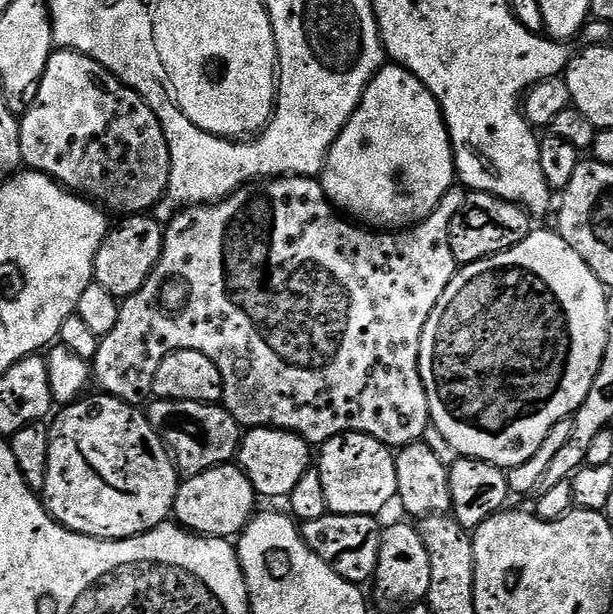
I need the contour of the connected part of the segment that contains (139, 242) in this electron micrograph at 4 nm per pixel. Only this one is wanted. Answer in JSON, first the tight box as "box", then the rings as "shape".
{"box":[93,214,163,297],"shape":[[[144,214],[122,218],[118,222],[121,224],[118,227],[116,224],[101,242],[101,248],[93,262],[93,277],[100,287],[107,289],[107,293],[118,297],[134,295],[155,269],[161,256],[163,227],[160,222],[157,224],[149,218],[153,217]]]}

